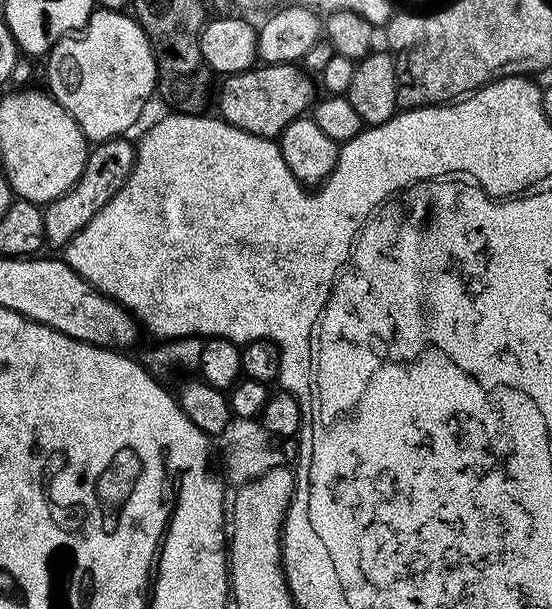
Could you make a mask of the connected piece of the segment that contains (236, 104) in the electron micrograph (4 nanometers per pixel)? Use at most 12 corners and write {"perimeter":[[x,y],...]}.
{"perimeter":[[295,64],[220,82],[218,117],[278,139],[317,98]]}

